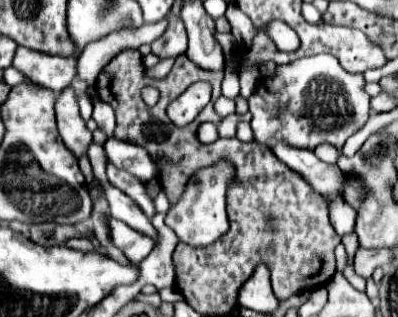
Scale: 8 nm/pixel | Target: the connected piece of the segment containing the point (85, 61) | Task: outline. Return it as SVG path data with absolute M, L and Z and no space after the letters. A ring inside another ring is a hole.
M167 18L156 22L156 24L144 24L134 30L120 30L112 32L104 40L92 42L84 48L80 60L78 60L78 78L86 84L94 82L102 68L120 52L124 50L136 50L142 44L150 44L162 34L168 25Z

